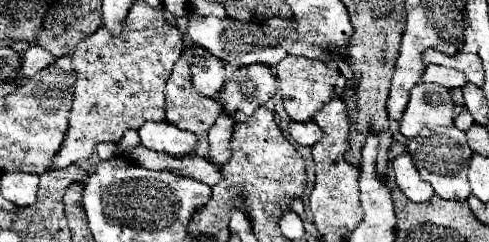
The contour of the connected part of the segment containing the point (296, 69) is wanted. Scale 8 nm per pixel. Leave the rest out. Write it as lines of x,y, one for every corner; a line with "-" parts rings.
287,55
275,67
275,75
279,79
279,89
281,89
281,95
283,95
285,111
293,121
299,121
299,123
313,121
315,113
319,113
331,99
337,97
335,83
337,83
337,77
339,77
339,67
337,67
335,61
323,63
321,59

